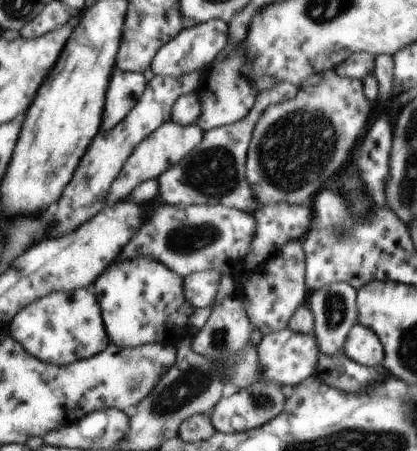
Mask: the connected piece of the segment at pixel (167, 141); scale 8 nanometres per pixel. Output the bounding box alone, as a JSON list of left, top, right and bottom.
[107,122,205,203]

